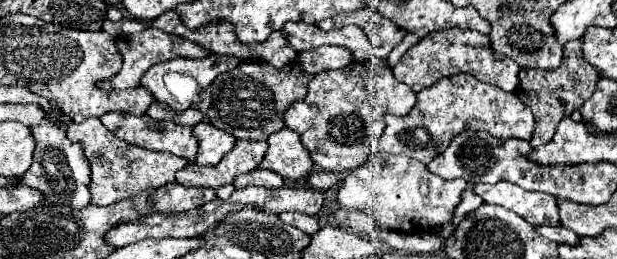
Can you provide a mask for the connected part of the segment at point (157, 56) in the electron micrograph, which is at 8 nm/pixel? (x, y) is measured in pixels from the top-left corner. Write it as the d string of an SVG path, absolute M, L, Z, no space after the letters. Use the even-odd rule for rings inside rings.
M147 28L139 34L123 34L123 36L117 36L117 48L123 56L123 68L107 82L99 82L99 88L101 90L129 90L129 88L137 88L139 86L139 80L141 76L157 62L167 62L171 58L203 58L203 56L209 56L211 52L205 50L203 46L191 42L191 40L185 40L177 34L169 34L169 32L163 32L163 30L157 30L157 28Z

